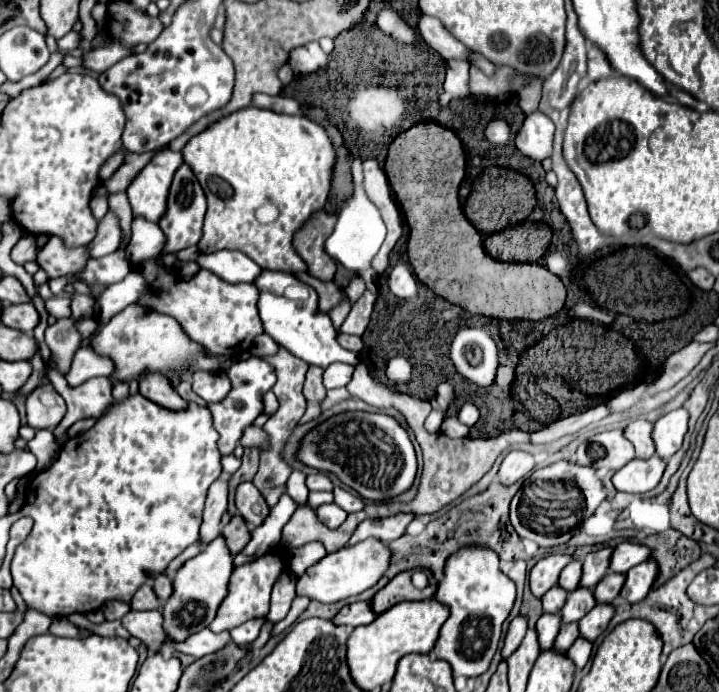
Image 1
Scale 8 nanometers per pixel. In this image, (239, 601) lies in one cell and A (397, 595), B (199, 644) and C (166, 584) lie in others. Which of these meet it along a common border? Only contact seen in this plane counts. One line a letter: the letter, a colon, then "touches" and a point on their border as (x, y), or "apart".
A: apart
B: touches (217, 632)
C: apart

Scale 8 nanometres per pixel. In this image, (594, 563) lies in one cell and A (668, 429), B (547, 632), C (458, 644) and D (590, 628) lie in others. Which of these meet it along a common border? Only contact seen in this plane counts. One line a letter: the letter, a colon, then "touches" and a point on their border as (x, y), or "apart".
A: apart
B: apart
C: apart
D: apart

